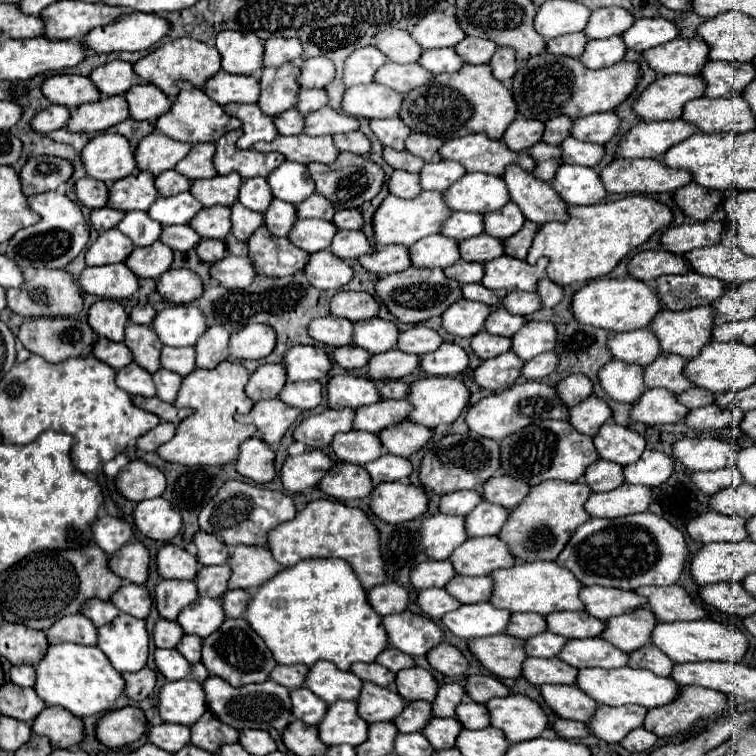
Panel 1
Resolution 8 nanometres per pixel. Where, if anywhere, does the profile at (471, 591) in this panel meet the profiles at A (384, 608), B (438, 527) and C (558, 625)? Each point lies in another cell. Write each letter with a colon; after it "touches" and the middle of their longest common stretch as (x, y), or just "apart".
A: apart
B: apart
C: apart

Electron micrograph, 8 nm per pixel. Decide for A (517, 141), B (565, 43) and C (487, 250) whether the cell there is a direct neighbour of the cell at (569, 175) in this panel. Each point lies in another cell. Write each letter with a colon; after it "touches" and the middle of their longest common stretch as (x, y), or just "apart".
A: apart
B: apart
C: apart

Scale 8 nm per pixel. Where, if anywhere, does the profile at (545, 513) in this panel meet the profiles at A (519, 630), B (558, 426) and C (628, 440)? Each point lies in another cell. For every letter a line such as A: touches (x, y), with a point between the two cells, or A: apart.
A: apart
B: touches (555, 479)
C: apart

